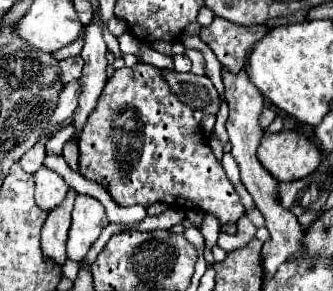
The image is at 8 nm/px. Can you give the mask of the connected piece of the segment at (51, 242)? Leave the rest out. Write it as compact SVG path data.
M69 189L67 199L55 211L47 215L47 221L41 229L41 243L43 243L43 255L51 257L57 263L65 263L67 253L65 253L65 241L67 241L67 231L71 223L71 211L73 211L73 201L77 197L75 189Z

